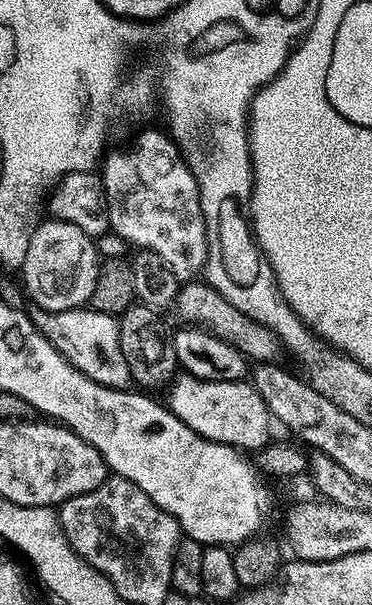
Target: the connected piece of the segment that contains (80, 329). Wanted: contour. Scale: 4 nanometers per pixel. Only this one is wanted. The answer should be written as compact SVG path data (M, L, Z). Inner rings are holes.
M92 308L76 310L42 310L32 311L33 323L37 331L61 353L71 365L83 376L103 384L107 388L129 390L133 377L127 368L127 360L123 360L123 352L119 348L118 319L112 314L104 314Z

